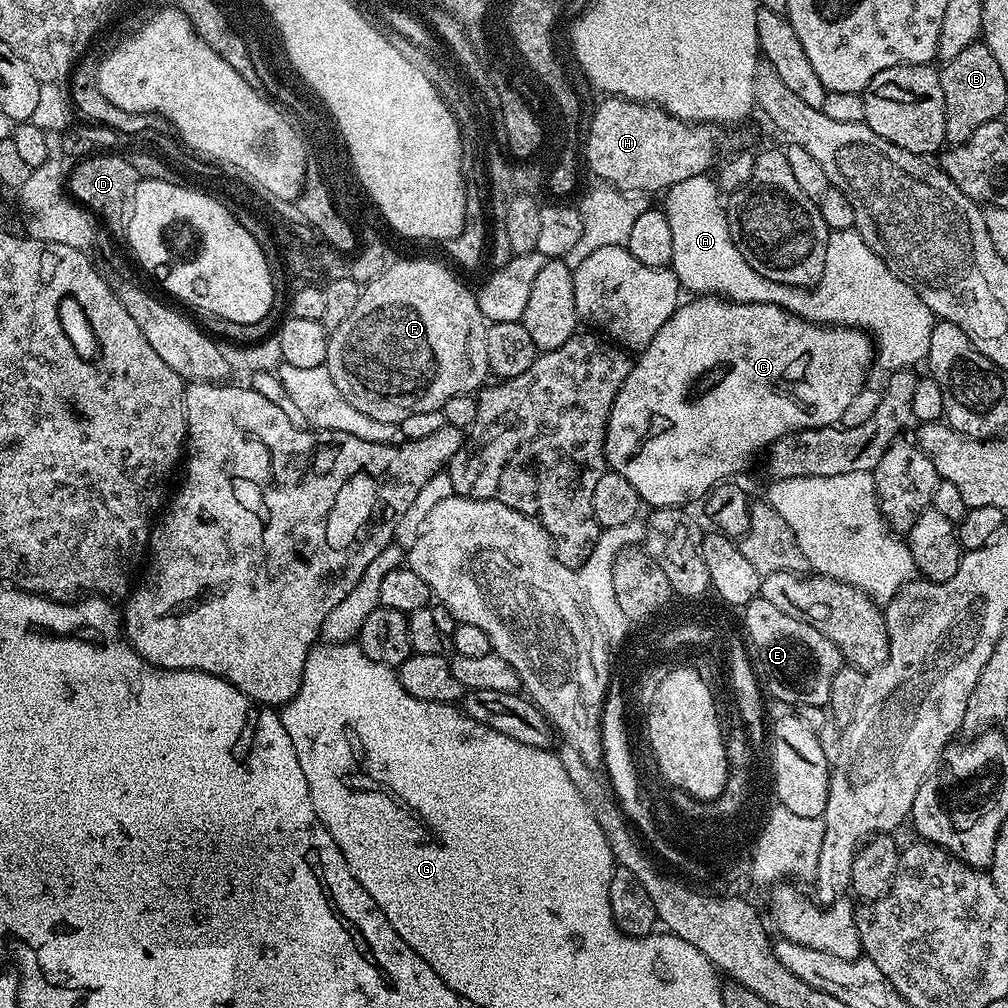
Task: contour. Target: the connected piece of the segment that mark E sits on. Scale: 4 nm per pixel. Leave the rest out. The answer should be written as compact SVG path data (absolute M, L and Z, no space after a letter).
M760 595L743 605L742 612L742 636L761 689L768 696L770 694L789 706L805 704L824 708L830 698L834 674L838 674L842 666L842 657L834 642L830 642L826 634L814 630L814 626L810 626L805 620L787 610L778 610L778 606L766 602L766 598Z

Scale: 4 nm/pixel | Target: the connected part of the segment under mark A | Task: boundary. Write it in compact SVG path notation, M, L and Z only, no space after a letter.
M695 175L693 178L686 178L683 182L675 183L674 186L668 188L665 191L664 201L662 201L662 207L664 213L667 215L667 221L670 225L670 231L673 237L673 257L671 258L670 267L675 276L678 277L681 287L685 291L692 291L692 294L701 295L717 295L723 296L725 299L738 301L740 304L766 304L781 306L788 313L793 313L795 316L802 317L804 320L808 320L815 324L827 324L829 326L843 326L846 328L859 328L861 332L868 333L874 341L874 356L885 368L885 373L891 374L898 372L902 368L912 368L916 366L916 363L923 361L927 357L930 350L930 334L934 330L934 326L937 322L937 317L932 315L930 306L926 306L926 302L922 302L922 298L918 298L916 289L911 288L906 282L902 282L902 278L898 278L888 267L886 262L878 254L874 254L874 250L870 250L870 246L866 246L866 242L860 236L860 233L855 228L847 228L846 230L838 230L837 232L829 231L828 233L828 245L826 246L826 266L824 267L824 273L820 275L820 279L812 285L811 288L802 288L796 284L775 282L772 278L763 277L762 274L755 270L754 266L750 266L746 258L743 257L742 252L738 250L734 245L733 236L730 234L728 217L726 215L726 208L723 202L720 189L717 185L717 181L709 175Z

